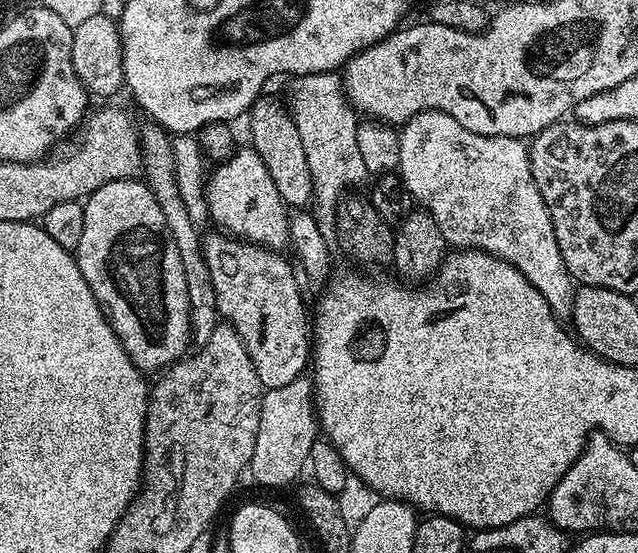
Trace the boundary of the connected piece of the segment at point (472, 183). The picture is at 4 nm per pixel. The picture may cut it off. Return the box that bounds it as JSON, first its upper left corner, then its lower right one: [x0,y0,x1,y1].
[397,110,575,320]

